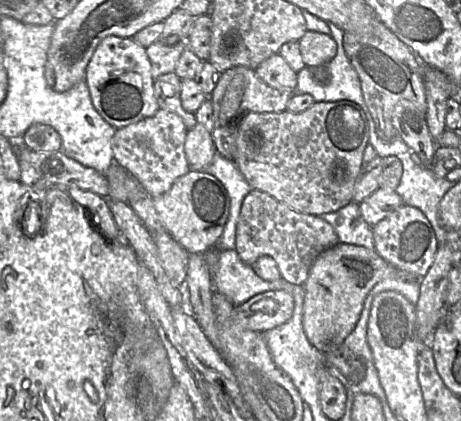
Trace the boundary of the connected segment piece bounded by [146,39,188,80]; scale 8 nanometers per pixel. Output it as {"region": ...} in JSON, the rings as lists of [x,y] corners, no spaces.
{"region":[[[164,39],[152,43],[146,48],[151,63],[152,77],[156,80],[163,74],[174,72],[181,54],[187,49],[187,41],[179,41],[173,45],[167,45]]]}

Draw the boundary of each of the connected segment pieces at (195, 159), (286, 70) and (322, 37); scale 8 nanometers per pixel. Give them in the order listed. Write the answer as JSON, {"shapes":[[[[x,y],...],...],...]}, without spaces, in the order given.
{"shapes":[[[[197,123],[187,132],[184,150],[190,168],[206,172],[216,154],[211,132]]],[[[275,53],[261,62],[255,72],[263,82],[273,88],[296,91],[297,72],[279,53]]],[[[307,30],[298,43],[306,67],[325,65],[337,52],[337,44],[331,35],[313,30]]]]}

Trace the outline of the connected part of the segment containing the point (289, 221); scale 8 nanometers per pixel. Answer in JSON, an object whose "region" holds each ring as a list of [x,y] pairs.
{"region":[[[251,190],[243,200],[236,227],[235,251],[252,266],[260,256],[274,259],[283,279],[304,285],[317,257],[339,243],[334,228],[320,216],[294,211],[260,190]]]}

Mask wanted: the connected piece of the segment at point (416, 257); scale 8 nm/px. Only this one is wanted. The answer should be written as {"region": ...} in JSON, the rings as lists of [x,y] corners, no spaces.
{"region":[[[403,205],[372,226],[374,250],[389,264],[424,277],[431,267],[439,249],[435,232],[426,216],[412,206]]]}

